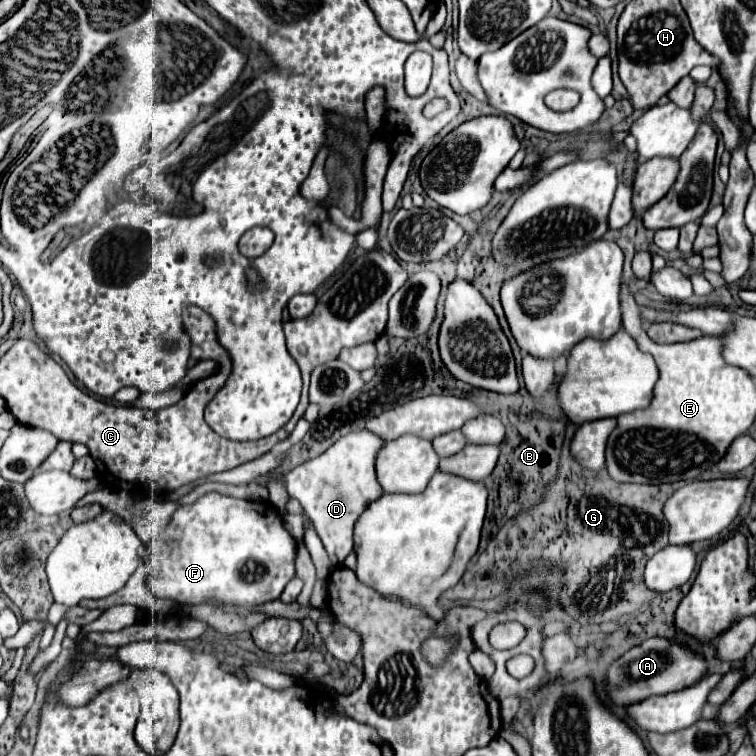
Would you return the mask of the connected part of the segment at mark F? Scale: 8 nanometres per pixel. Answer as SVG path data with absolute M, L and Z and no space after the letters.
M211 491L211 493L205 493L203 497L199 497L193 505L181 505L171 515L171 521L161 529L159 541L155 545L155 555L157 555L157 561L159 561L159 565L157 565L157 577L149 579L149 587L151 587L151 591L153 591L155 597L159 597L159 599L171 599L171 601L181 603L181 605L199 605L199 603L205 603L205 601L217 601L223 607L257 607L257 605L263 605L267 601L279 599L279 595L283 593L285 585L295 577L297 543L291 537L291 533L285 529L279 511L271 503L267 503L267 501L245 501L245 499L235 499L235 497L227 497L227 495Z

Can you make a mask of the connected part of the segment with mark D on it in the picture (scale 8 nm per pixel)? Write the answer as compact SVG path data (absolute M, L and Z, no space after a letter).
M369 431L349 433L323 455L295 467L281 479L289 497L297 499L313 521L313 527L333 565L341 565L343 559L353 551L353 525L357 517L383 495L375 475L375 455L383 443L385 441Z

